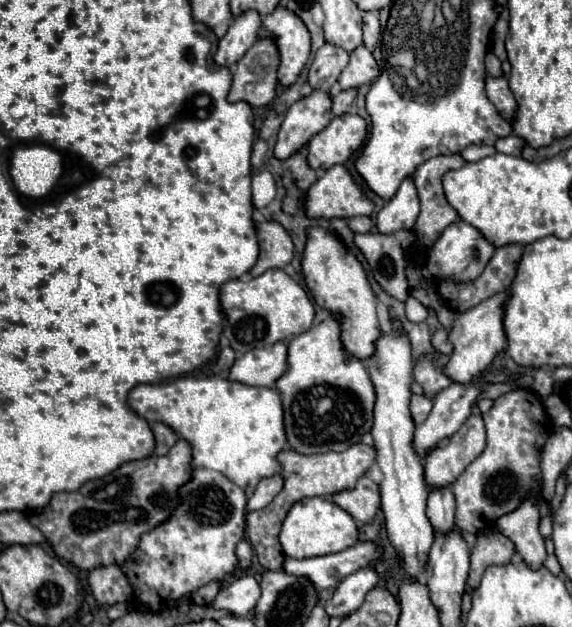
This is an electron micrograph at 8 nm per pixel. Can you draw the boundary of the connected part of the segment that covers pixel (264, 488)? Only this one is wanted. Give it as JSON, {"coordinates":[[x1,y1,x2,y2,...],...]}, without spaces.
{"coordinates":[[281,474,263,478,263,480,257,484,253,496,247,500,247,512,255,512,255,510,265,508,265,506,275,498,275,494,281,490,281,486,283,486]]}

